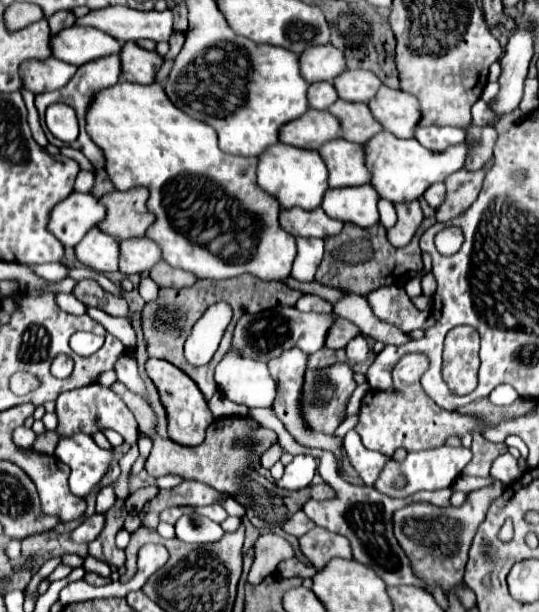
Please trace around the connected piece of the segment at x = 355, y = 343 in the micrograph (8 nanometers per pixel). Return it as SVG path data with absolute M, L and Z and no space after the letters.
M360 335L360 337L354 337L348 345L346 345L346 355L348 355L348 361L354 365L354 367L360 367L368 361L368 355L370 355L370 347L368 347L368 341Z

